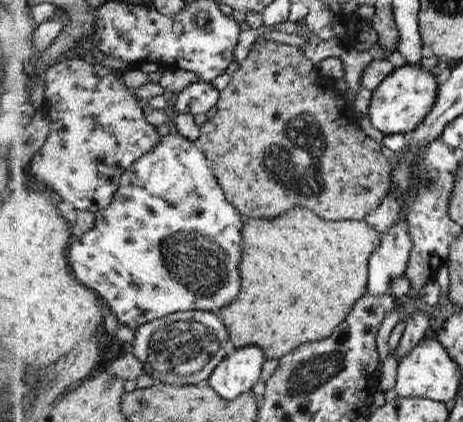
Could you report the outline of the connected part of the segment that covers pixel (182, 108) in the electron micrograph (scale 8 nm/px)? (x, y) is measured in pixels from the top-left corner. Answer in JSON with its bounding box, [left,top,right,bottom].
[174,82,221,114]

